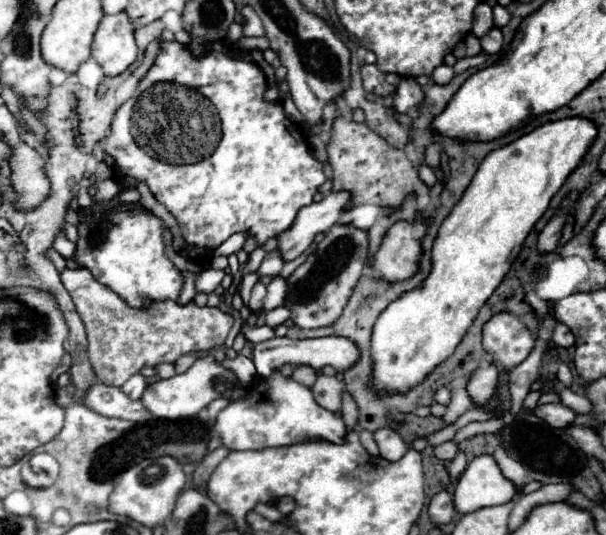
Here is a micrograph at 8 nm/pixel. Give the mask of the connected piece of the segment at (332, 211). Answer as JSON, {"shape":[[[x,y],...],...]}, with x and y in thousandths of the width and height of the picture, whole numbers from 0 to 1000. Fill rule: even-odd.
{"shape":[[[561,357],[545,361],[528,379],[512,379],[498,387],[479,428],[459,439],[455,469],[462,473],[462,480],[469,488],[482,488],[492,477],[498,477],[515,458],[521,436],[535,436],[558,413],[574,376],[578,364],[571,357]]]}

